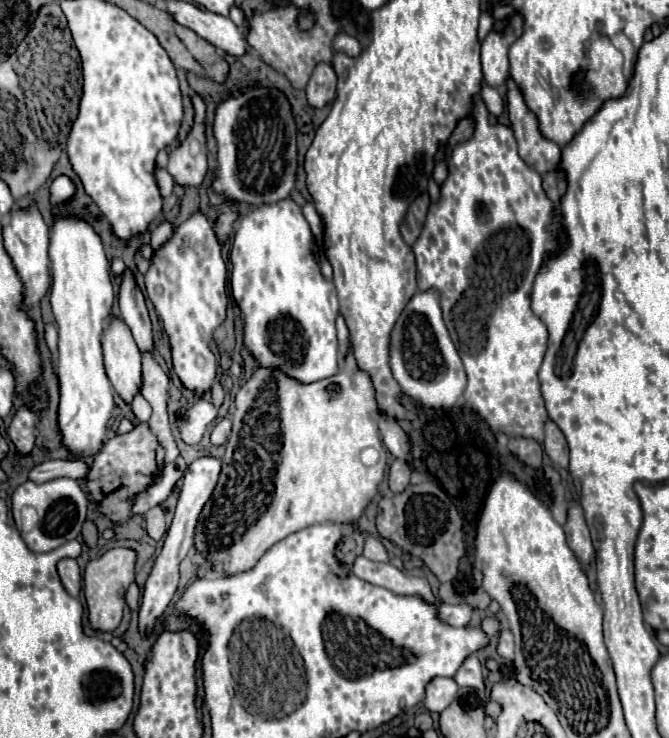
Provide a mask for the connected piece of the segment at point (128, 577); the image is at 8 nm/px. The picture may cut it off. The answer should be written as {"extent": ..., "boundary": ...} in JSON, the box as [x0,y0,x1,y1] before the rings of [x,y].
{"extent":[84,549,136,631],"boundary":[[[110,549],[102,557],[92,559],[84,571],[84,595],[88,603],[90,625],[100,631],[114,631],[122,621],[124,595],[128,585],[134,581],[136,553],[132,549]]]}

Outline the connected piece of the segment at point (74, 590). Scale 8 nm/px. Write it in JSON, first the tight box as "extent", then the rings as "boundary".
{"extent":[58,559,82,597],"boundary":[[[62,559],[58,563],[58,575],[62,579],[62,585],[64,589],[72,595],[72,597],[78,597],[80,589],[82,589],[82,575],[78,571],[78,563],[76,559]]]}

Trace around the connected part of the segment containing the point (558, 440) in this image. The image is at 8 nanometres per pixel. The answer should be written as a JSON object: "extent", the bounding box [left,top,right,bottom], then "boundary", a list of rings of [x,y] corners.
{"extent":[544,421,568,467],"boundary":[[[548,421],[546,423],[546,441],[544,441],[544,451],[552,459],[552,463],[558,463],[560,467],[568,467],[568,443],[562,435],[562,431]]]}

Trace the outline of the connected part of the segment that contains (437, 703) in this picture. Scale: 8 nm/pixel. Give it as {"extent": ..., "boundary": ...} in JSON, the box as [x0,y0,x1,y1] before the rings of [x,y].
{"extent":[424,677,458,713],"boundary":[[[440,677],[440,679],[432,679],[432,683],[426,687],[426,699],[424,705],[430,713],[442,713],[452,699],[456,699],[456,691],[458,685],[454,679],[448,677]]]}

